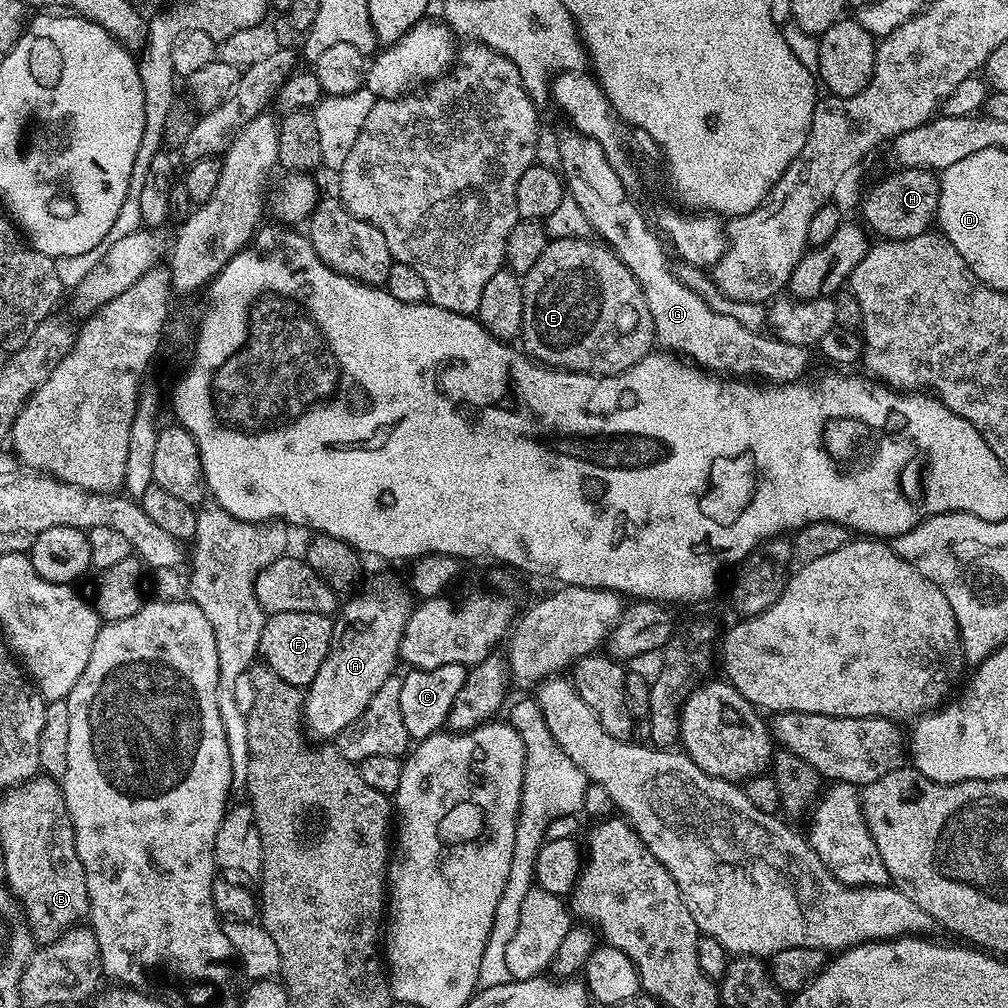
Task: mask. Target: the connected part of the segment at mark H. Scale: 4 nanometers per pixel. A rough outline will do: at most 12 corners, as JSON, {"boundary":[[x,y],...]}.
{"boundary":[[896,168],[867,192],[861,219],[881,239],[931,229],[939,177]]}

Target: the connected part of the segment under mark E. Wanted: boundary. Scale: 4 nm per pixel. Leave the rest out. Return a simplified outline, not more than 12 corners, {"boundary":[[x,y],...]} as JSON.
{"boundary":[[592,238],[522,278],[527,355],[613,376],[653,351],[642,286]]}

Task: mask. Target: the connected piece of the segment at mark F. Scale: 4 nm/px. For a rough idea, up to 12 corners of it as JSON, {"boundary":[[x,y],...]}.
{"boundary":[[271,614],[259,659],[295,688],[326,662],[332,616]]}

